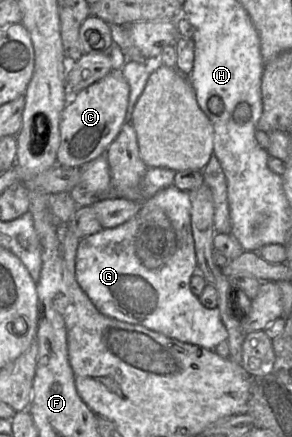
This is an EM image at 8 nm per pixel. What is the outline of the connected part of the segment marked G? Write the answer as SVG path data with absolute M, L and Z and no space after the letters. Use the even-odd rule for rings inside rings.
M170 185L142 202L139 212L127 222L80 239L75 257L76 280L97 310L106 317L140 325L166 337L208 350L228 339L218 308L204 307L190 290L191 277L197 272L191 224L190 193ZM160 208L176 233L174 254L160 268L147 269L135 250L135 238L144 216Z

